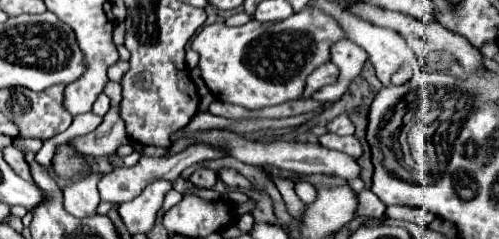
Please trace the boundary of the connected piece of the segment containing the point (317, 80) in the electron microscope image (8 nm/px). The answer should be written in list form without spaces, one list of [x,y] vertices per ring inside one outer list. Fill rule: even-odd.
[[[328,61],[328,63],[320,65],[318,69],[314,69],[314,71],[308,75],[308,85],[306,85],[306,91],[304,91],[304,95],[302,95],[300,99],[311,98],[312,93],[318,91],[318,89],[322,89],[324,85],[336,83],[336,81],[338,81],[338,75],[340,75],[340,71],[338,71],[338,67],[336,67],[334,63]]]

